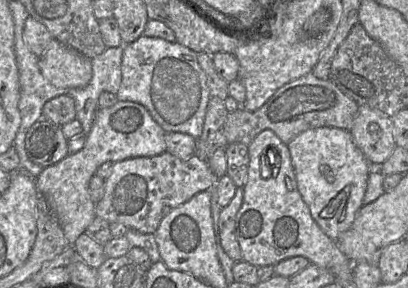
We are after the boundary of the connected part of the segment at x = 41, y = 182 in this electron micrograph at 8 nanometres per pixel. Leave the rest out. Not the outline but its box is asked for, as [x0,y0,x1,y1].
[35,101,166,246]

